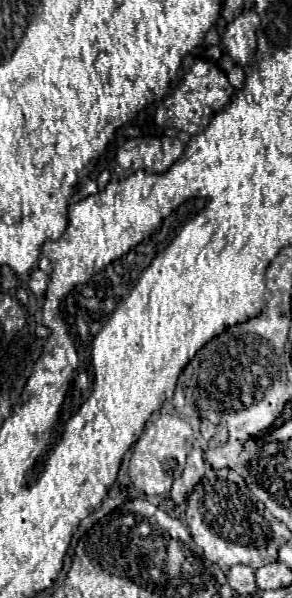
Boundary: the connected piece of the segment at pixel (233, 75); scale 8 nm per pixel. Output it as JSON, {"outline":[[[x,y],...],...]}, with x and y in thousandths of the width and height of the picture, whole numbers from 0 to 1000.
{"outline":[[[798,112],[798,119],[784,119],[784,122],[777,122],[777,132],[784,132],[791,145],[798,145],[805,152],[818,152],[818,149],[832,145],[839,122],[832,122],[832,115],[825,115],[825,112]]]}

